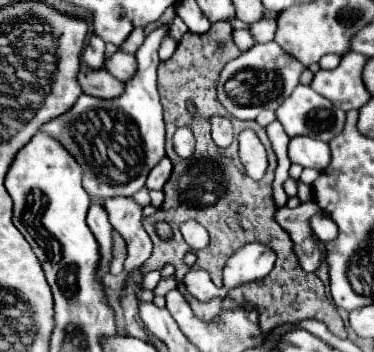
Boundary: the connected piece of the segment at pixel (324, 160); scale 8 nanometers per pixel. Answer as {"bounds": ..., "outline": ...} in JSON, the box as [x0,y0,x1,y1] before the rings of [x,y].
{"bounds":[288,137,330,171],"outline":[[[292,137],[288,145],[288,157],[292,163],[322,171],[330,163],[328,143],[312,137]]]}

